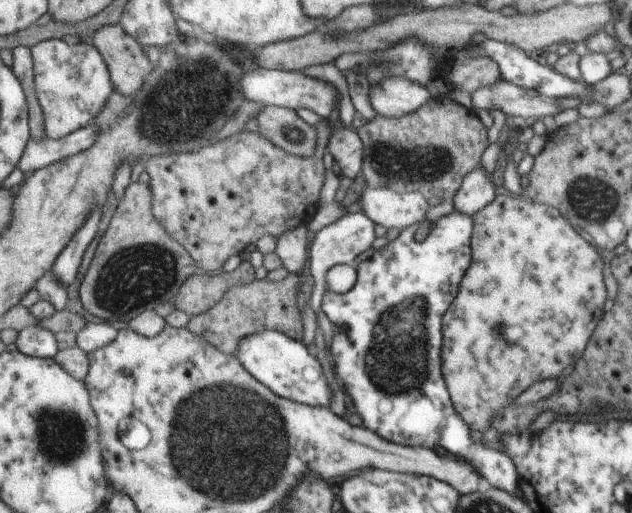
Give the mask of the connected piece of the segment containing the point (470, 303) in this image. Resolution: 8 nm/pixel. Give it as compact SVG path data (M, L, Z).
M497 194L487 206L483 206L476 213L477 232L472 232L471 238L473 264L469 264L469 272L465 272L465 280L461 280L461 292L457 292L457 300L453 300L453 308L449 308L449 312L445 312L445 320L471 320L471 322L445 322L445 378L449 380L449 392L453 392L453 404L457 404L457 412L461 412L461 416L464 417L465 424L468 424L469 428L481 432L489 428L493 416L503 414L505 404L515 404L515 398L531 386L533 366L537 366L535 376L533 376L533 382L537 382L537 376L539 376L539 380L556 379L563 374L563 370L567 366L579 361L591 332L595 330L595 326L599 326L597 320L601 318L601 304L597 302L597 298L605 298L605 288L603 288L603 276L601 276L603 264L601 264L595 248L591 244L587 244L571 228L569 221L565 220L565 217L561 216L556 208L531 202L525 195L513 198L507 194Z

